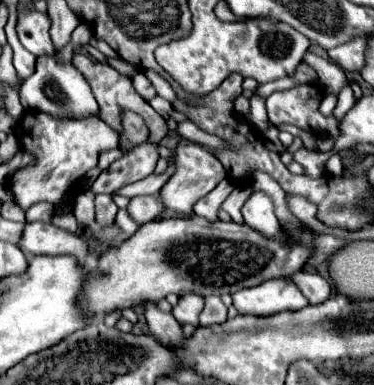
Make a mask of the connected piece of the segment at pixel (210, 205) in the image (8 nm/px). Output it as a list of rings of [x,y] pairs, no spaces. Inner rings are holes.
[[[229,178],[223,180],[223,182],[219,182],[219,186],[215,190],[211,190],[205,198],[201,198],[195,204],[195,208],[193,208],[195,214],[201,216],[201,218],[207,218],[207,220],[219,220],[219,216],[217,216],[219,208],[225,202],[225,198],[231,194],[233,188],[235,188],[235,184],[229,182]]]

